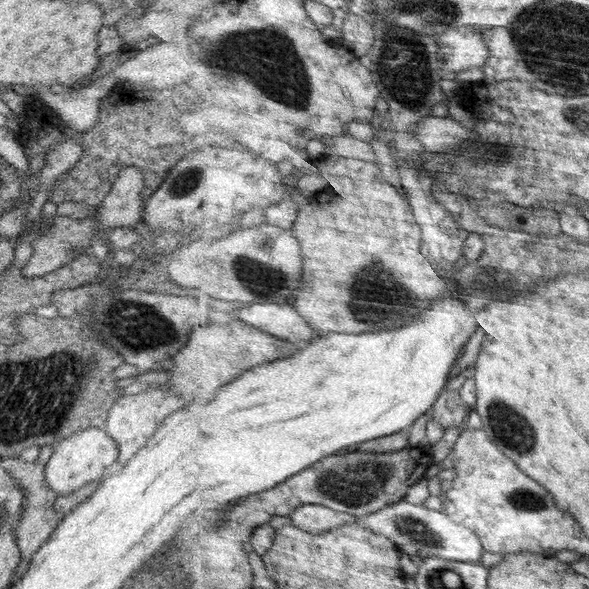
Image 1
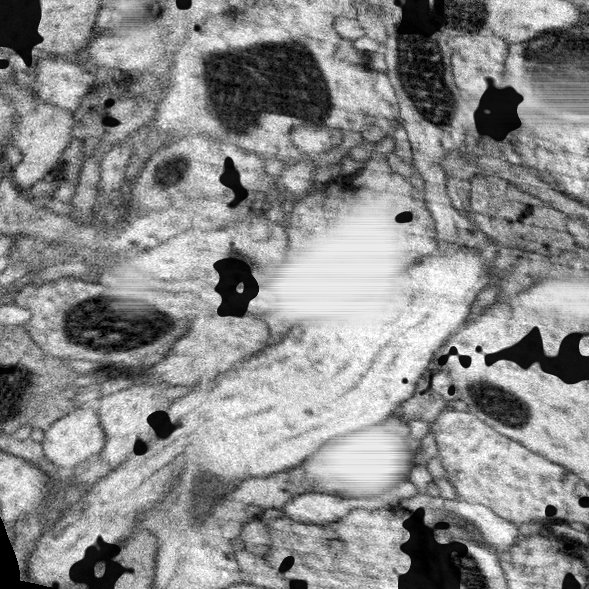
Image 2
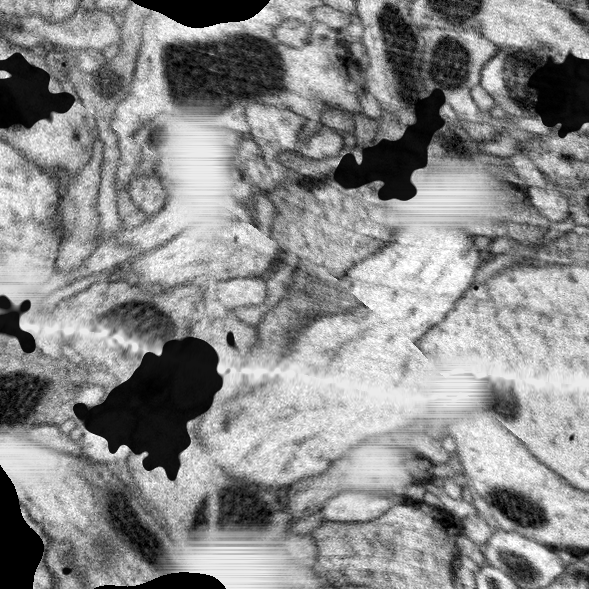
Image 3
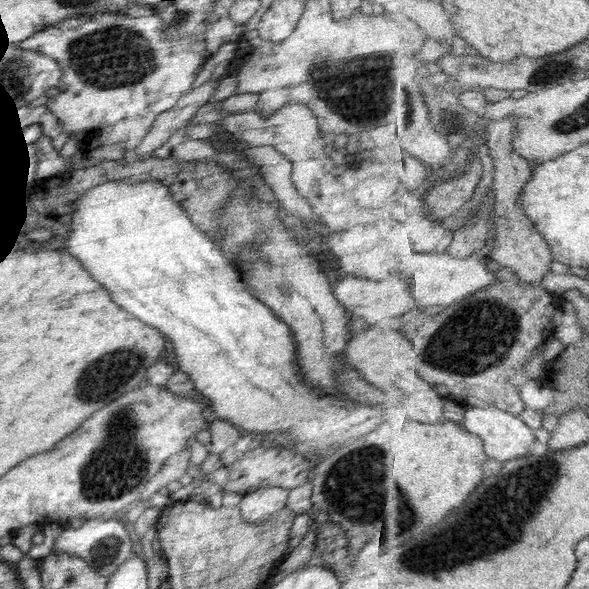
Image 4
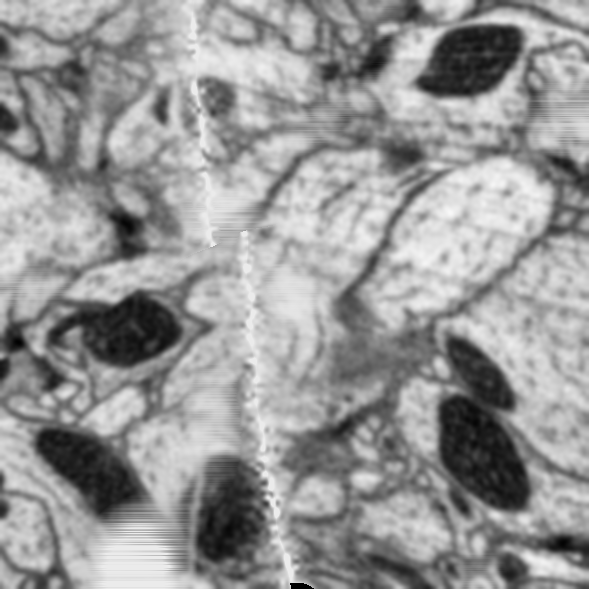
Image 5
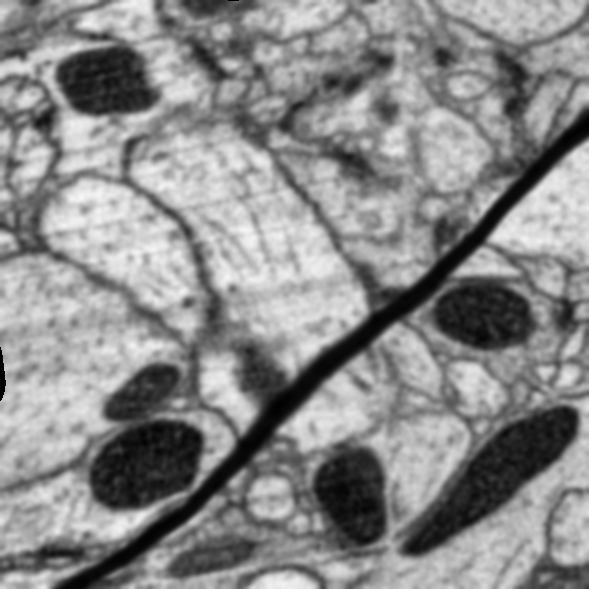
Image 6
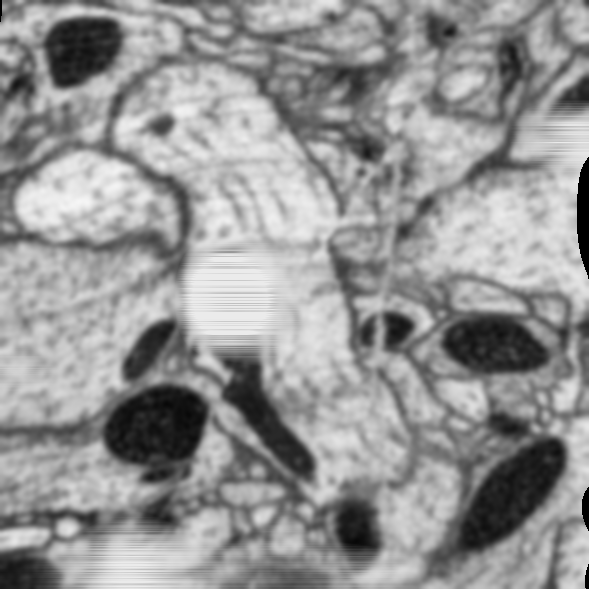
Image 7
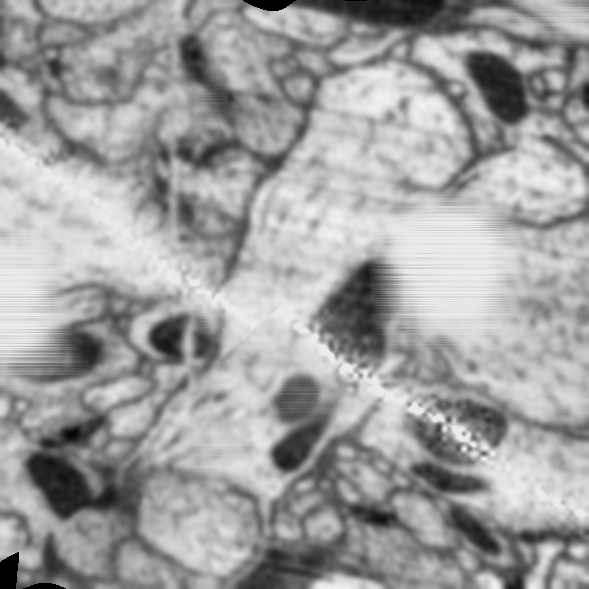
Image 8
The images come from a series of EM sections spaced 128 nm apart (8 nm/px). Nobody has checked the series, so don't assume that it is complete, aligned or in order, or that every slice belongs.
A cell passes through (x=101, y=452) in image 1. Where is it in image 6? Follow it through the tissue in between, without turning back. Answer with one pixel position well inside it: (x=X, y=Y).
(x=477, y=394)

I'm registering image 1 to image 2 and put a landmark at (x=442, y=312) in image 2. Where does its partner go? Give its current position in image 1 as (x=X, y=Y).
(x=463, y=317)

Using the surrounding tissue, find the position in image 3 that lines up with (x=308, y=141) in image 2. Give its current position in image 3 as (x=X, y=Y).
(x=273, y=125)

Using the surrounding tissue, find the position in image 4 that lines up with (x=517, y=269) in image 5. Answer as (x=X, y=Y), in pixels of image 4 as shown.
(x=83, y=270)

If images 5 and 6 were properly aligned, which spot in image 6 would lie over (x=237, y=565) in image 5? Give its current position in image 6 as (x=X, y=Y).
(x=343, y=545)

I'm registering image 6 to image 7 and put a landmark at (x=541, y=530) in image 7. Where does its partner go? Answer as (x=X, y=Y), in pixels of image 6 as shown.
(x=540, y=497)

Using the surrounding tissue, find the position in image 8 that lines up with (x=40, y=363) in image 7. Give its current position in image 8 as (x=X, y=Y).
(x=580, y=368)

